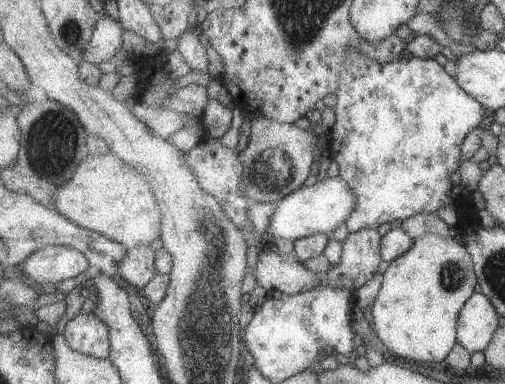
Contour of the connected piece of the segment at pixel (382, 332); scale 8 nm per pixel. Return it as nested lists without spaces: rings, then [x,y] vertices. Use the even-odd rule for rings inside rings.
[[[426,234],[414,246],[387,264],[372,306],[373,328],[393,355],[410,363],[430,366],[448,358],[457,340],[459,316],[479,284],[475,262],[456,236]]]

